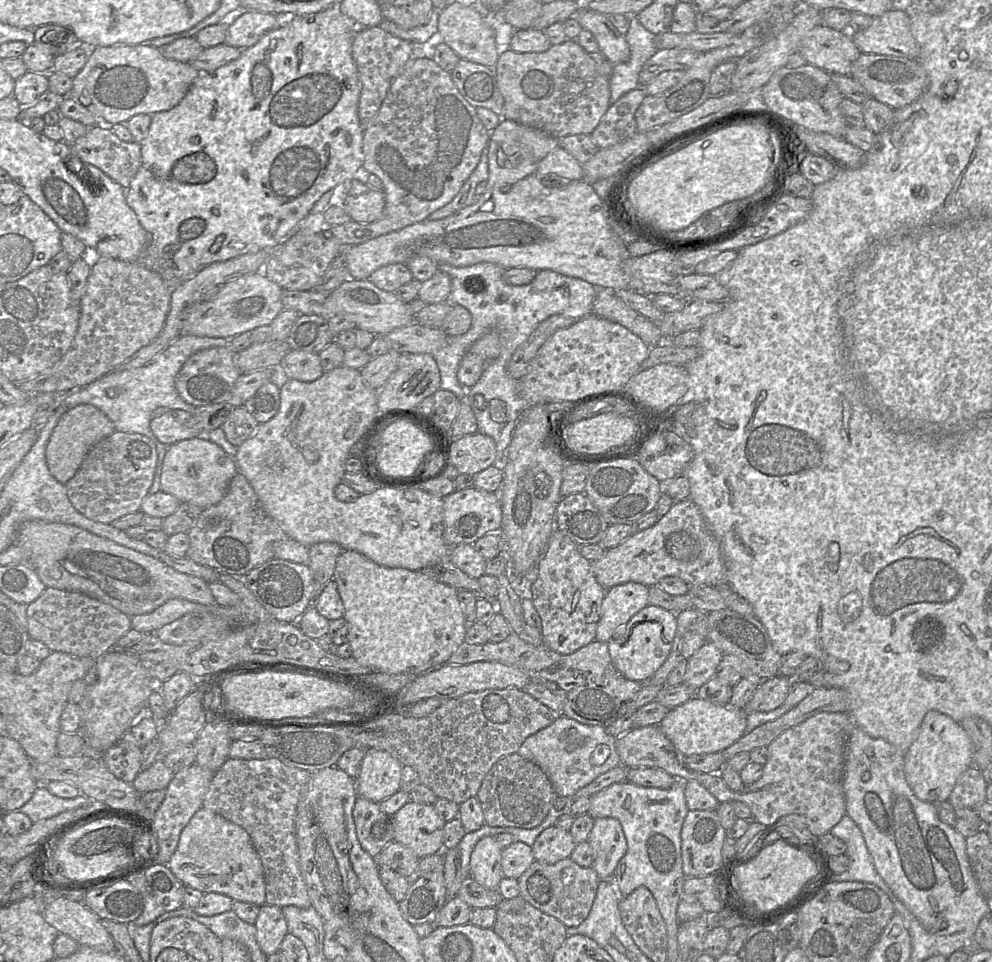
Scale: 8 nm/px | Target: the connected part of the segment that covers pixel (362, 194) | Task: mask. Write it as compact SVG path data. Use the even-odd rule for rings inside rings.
M353 179L342 205L352 221L371 223L378 220L384 211L385 194L367 183Z

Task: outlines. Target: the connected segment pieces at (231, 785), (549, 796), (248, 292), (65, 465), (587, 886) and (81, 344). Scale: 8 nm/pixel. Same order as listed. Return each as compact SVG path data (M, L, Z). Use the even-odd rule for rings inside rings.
M227 758L214 773L202 807L210 809L244 828L263 866L265 904L283 908L311 906L308 891L301 875L296 840L295 818L298 804L306 792L312 774L287 766L277 758Z
M512 753L500 758L487 772L476 794L484 816L484 823L492 827L534 828L547 816L550 803L558 796L547 775L534 762Z
M249 273L224 284L216 297L194 304L183 321L181 335L233 338L255 328L270 325L283 311L283 288L258 273Z
M80 404L66 411L46 447L46 461L51 475L65 485L75 475L89 450L114 432L111 420L91 404Z
M570 857L553 864L534 860L517 879L520 896L534 908L550 915L566 928L579 926L588 916L600 879L592 867L581 867Z
M97 256L81 300L78 329L70 349L53 367L34 378L14 384L25 393L71 393L117 369L125 360L149 345L160 334L170 311L172 292L173 287L170 283L139 262Z

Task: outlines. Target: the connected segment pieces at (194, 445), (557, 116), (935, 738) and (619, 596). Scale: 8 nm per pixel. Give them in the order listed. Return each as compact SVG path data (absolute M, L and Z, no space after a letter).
M206 436L185 439L167 448L160 477L160 491L175 496L180 503L207 509L224 497L238 469L234 458Z
M574 39L551 45L544 52L518 53L507 48L498 57L496 78L504 98L502 118L539 129L556 138L574 134L591 135L610 106L609 79L597 72L591 54Z
M937 710L926 713L918 734L904 757L904 773L914 794L922 801L938 804L948 800L958 778L972 766L973 743L965 729Z
M627 582L606 590L600 609L595 640L608 642L615 631L638 611L650 605L647 586Z

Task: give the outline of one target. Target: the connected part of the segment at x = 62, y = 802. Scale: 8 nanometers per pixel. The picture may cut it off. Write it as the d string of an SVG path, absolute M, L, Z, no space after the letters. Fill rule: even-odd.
M45 785L36 787L32 797L19 808L19 812L28 815L33 823L53 817L61 812L76 809L88 801L93 801L80 794L74 798L61 798L48 791Z

